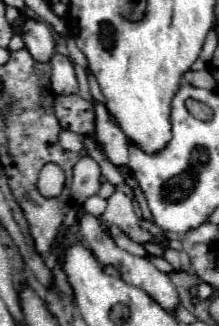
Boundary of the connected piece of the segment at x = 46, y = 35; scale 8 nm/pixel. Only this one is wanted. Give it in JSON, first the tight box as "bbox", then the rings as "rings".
{"bbox":[22,18,56,62],"rings":[[[26,18],[22,22],[22,38],[26,42],[28,52],[34,56],[34,60],[48,62],[50,56],[54,54],[56,42],[50,28],[44,22],[36,18]]]}

